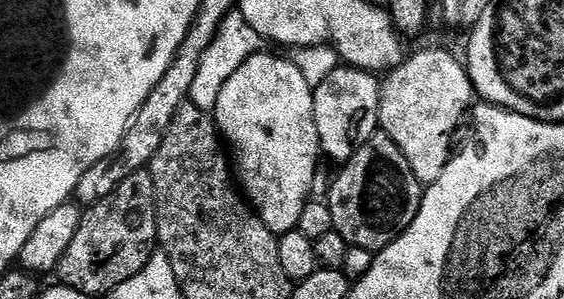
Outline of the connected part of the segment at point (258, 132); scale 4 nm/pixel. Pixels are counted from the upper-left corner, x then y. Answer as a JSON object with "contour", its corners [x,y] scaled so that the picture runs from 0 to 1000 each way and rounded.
{"contour":[[[465,171],[454,177],[449,191],[438,197],[438,211],[431,211],[431,224],[424,224],[424,237],[417,237],[417,251],[410,251],[410,264],[402,264],[402,278],[395,278],[395,304],[388,304],[388,331],[385,334],[385,361],[381,368],[381,401],[385,428],[397,468],[402,475],[404,495],[420,508],[420,538],[417,525],[417,592],[424,609],[426,629],[431,635],[433,656],[443,686],[449,689],[456,722],[466,732],[466,746],[482,779],[493,786],[502,779],[518,779],[525,769],[530,746],[530,719],[537,719],[537,692],[551,666],[553,599],[566,555],[564,528],[571,528],[569,468],[566,465],[566,438],[559,425],[559,371],[555,368],[555,304],[557,288],[544,278],[544,264],[537,264],[537,237],[530,237],[530,224],[523,224],[523,211],[511,187],[489,191],[484,177]]]}

